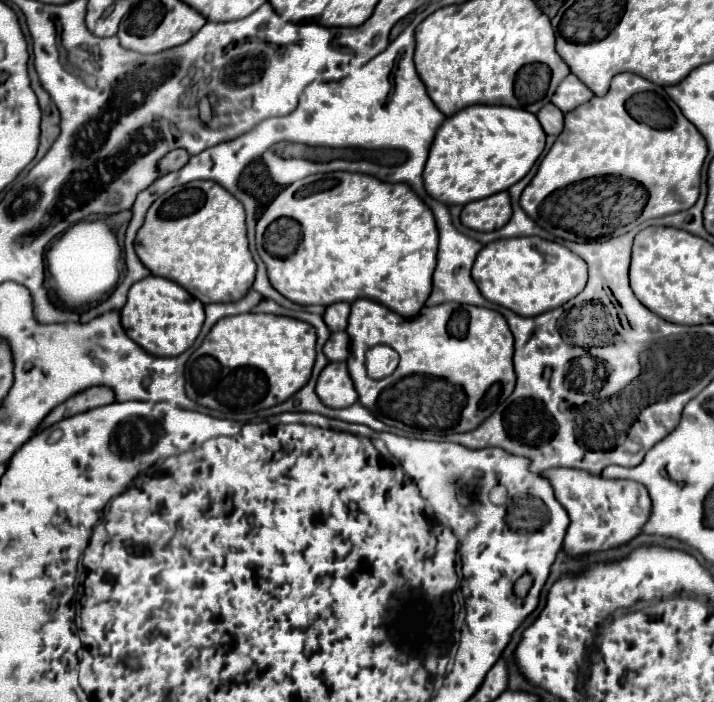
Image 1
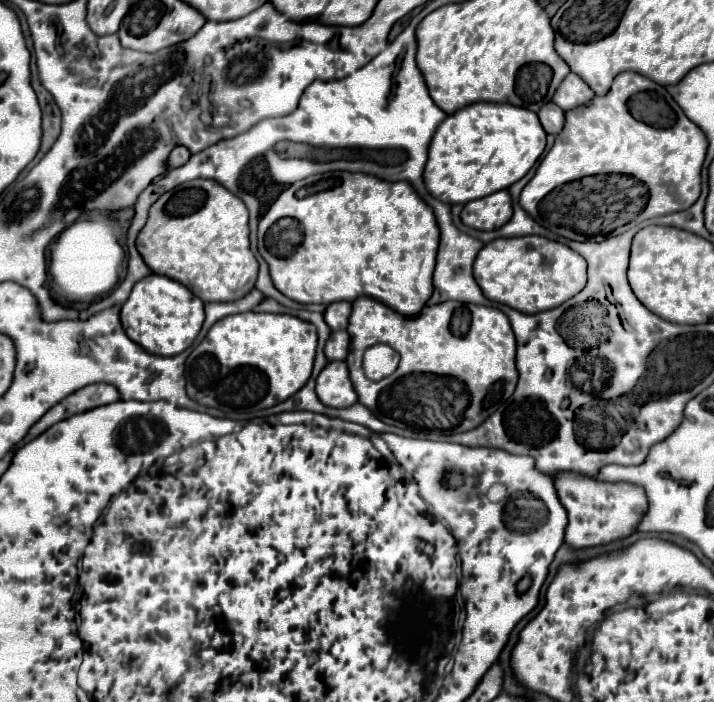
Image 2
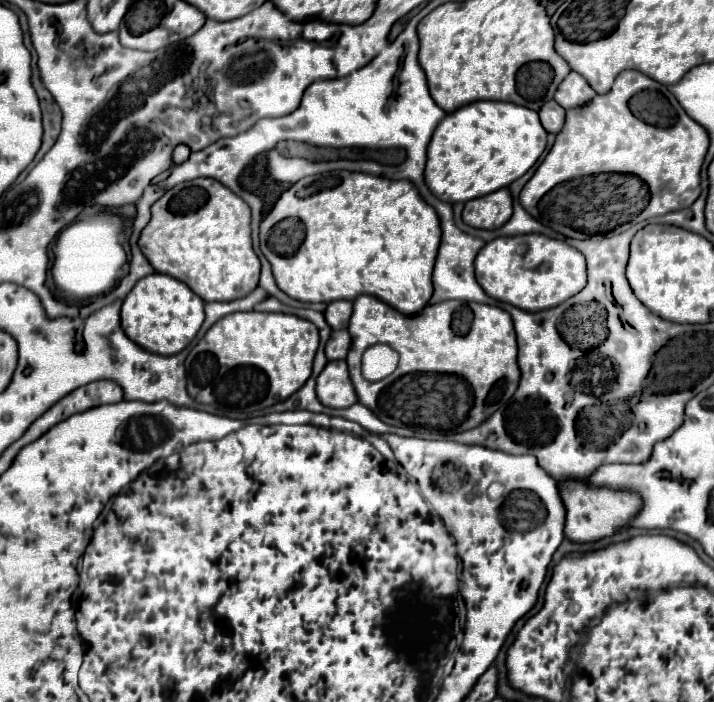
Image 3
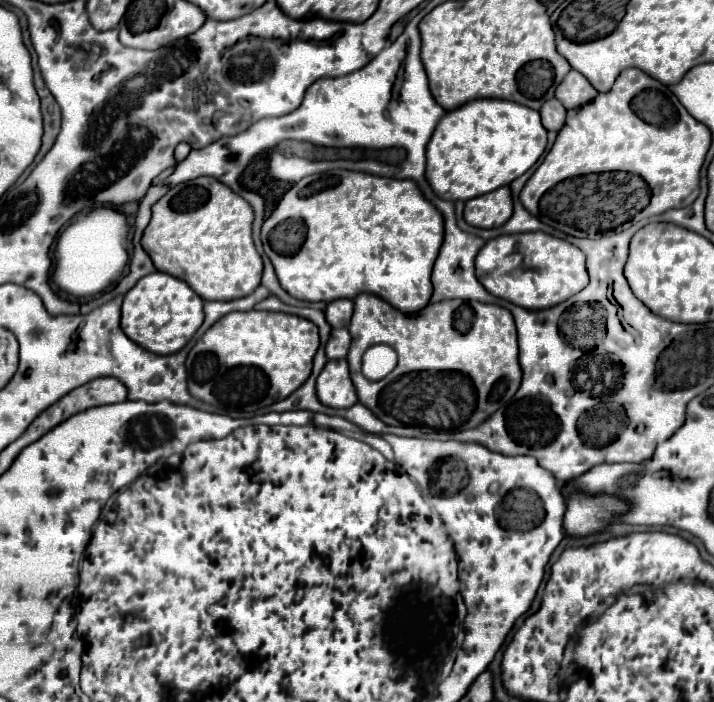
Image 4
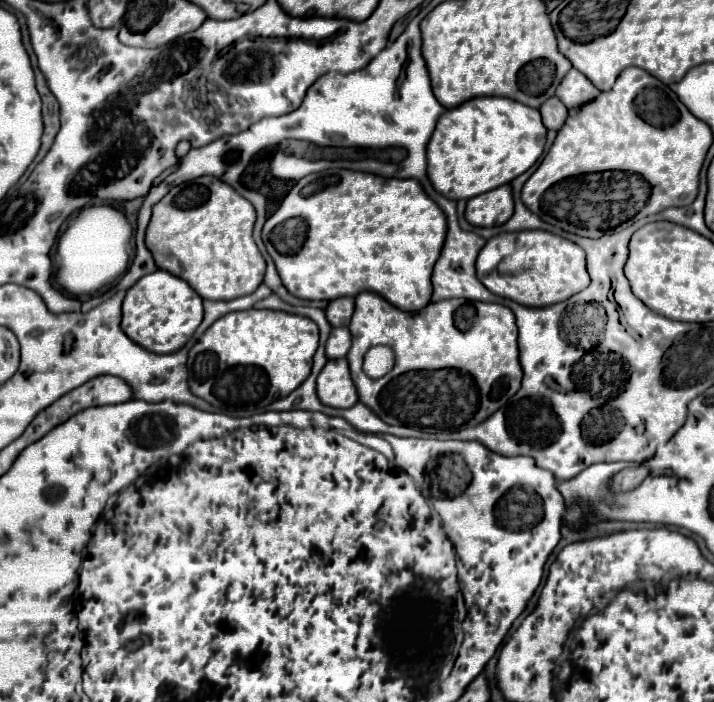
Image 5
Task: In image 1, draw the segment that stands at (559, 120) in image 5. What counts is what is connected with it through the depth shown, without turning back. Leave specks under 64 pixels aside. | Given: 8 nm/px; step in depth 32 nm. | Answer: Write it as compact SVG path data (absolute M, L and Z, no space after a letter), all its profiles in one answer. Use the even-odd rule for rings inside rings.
M546 104L544 108L540 108L540 112L536 116L538 116L538 122L542 124L542 128L544 128L546 134L558 136L562 132L564 114L554 104Z

